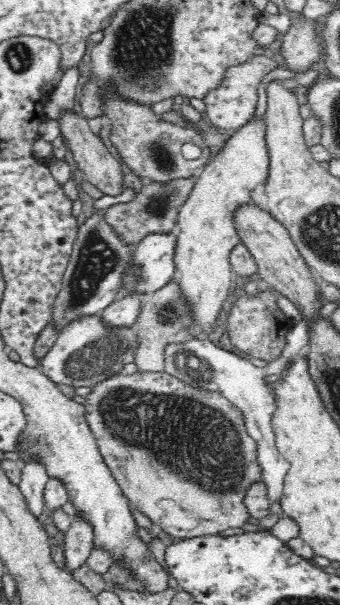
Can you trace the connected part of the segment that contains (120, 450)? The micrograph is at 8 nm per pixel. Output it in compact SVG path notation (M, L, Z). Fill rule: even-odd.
M137 371L133 374L125 372L108 377L100 384L92 388L91 394L87 396L86 419L90 429L97 439L98 449L105 460L105 465L109 468L111 475L120 486L122 495L133 502L138 510L150 518L154 526L162 528L163 531L182 540L197 538L199 536L213 536L229 528L243 528L249 518L249 507L246 505L247 490L253 484L263 481L263 468L258 462L257 441L251 437L247 431L246 420L243 419L239 407L232 404L221 392L195 388L183 382L179 377L167 373L167 371L150 372Z

